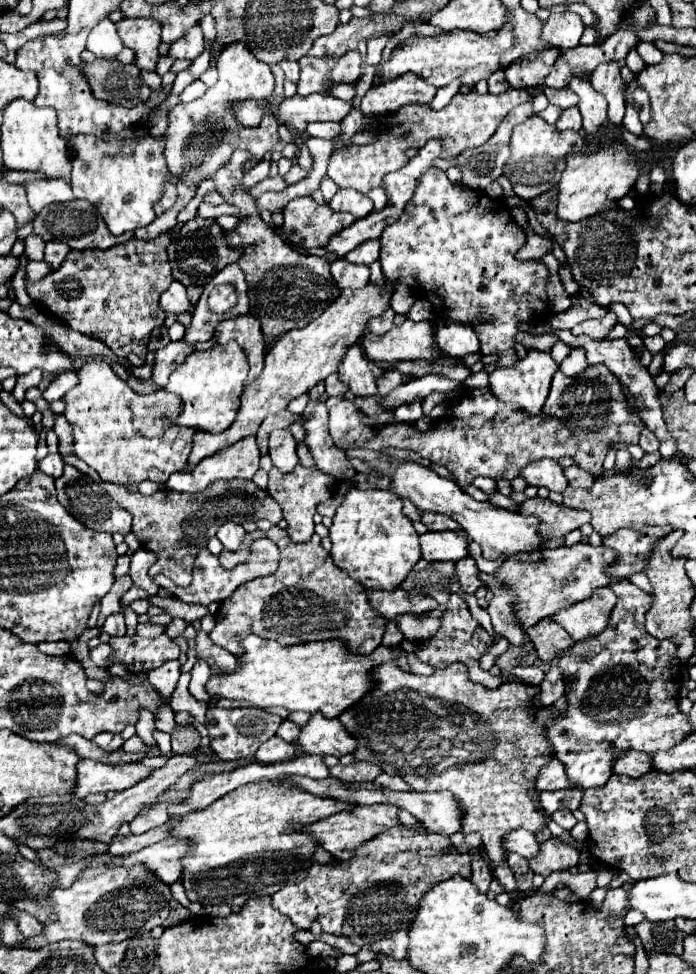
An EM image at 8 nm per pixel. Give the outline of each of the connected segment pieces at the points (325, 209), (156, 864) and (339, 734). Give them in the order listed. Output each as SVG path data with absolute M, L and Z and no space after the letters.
M294 198L284 206L282 232L292 246L312 250L324 248L332 236L354 220L352 214L336 214L328 204L316 204L312 198Z
M166 838L158 844L142 848L136 854L130 854L124 858L110 858L108 868L144 866L150 870L150 874L156 880L170 886L180 878L180 854L184 854L184 850L186 850L184 842L176 842L174 838Z
M314 712L306 726L300 728L298 746L306 754L332 754L336 758L356 750L356 740L344 730L338 718L324 718Z

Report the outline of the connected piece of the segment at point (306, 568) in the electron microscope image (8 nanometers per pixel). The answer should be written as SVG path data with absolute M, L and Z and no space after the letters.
M276 526L270 528L268 532L264 532L262 536L270 538L272 542L278 542L278 546L280 546L282 558L278 564L278 572L274 572L272 576L262 576L262 578L254 578L254 580L246 582L232 594L232 598L226 598L216 612L216 626L210 632L210 640L214 644L226 648L234 656L240 656L240 640L244 640L248 634L272 638L272 640L278 640L280 644L304 644L310 640L336 638L336 640L346 642L348 650L352 650L356 654L372 654L382 640L386 618L380 618L370 608L366 588L360 582L356 582L354 578L350 578L346 572L342 572L340 568L334 566L330 554L320 544L320 536L314 534L308 542L296 544L296 546L288 546L294 542L284 534L284 530L280 530Z

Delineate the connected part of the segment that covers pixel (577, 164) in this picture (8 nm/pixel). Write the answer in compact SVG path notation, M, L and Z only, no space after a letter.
M612 144L608 148L602 148L594 154L570 154L566 156L566 168L562 172L562 178L558 182L558 218L566 222L580 222L586 220L594 214L600 214L610 208L618 208L616 200L620 200L628 190L634 186L638 178L638 166L636 166L636 156L630 154L630 150L624 144Z

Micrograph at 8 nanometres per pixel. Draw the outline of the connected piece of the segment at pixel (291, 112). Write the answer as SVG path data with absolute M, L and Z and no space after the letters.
M310 94L308 98L286 98L280 104L268 104L268 110L276 114L276 118L294 126L296 132L306 132L306 124L310 122L342 122L346 114L352 112L352 104L338 100L330 94Z

